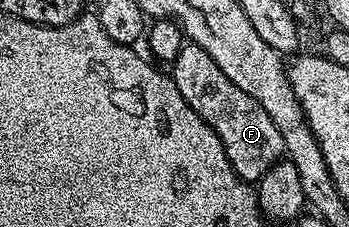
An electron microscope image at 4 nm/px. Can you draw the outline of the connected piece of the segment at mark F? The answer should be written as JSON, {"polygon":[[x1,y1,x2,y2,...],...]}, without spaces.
{"polygon":[[183,42,180,53,172,64,172,78,176,89,180,89,180,97,192,105,192,109,212,128,216,137,224,145,224,153,232,165,232,169,240,178,256,181,270,166,286,154,284,137,280,137,280,129,264,113,264,105,260,105,244,89,232,85,220,65,200,49,200,45]]}

